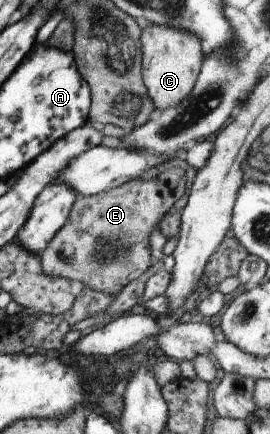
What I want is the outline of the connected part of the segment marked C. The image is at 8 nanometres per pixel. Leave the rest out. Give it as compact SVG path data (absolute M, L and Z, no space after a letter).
M148 24L141 32L141 46L142 78L156 111L177 106L183 98L191 94L201 72L204 58L201 40L191 32L183 32L171 26Z

